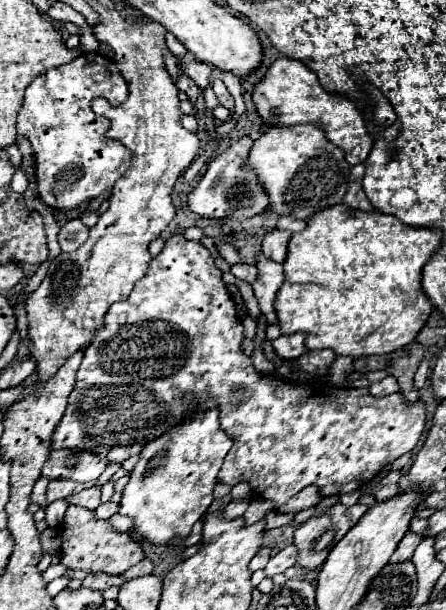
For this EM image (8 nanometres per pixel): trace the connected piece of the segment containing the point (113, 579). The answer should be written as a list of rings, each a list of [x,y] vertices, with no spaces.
[[[89,573],[85,579],[83,579],[83,587],[87,589],[93,589],[93,591],[105,591],[107,587],[111,585],[117,585],[121,587],[127,579],[123,575],[105,575],[105,573]]]

